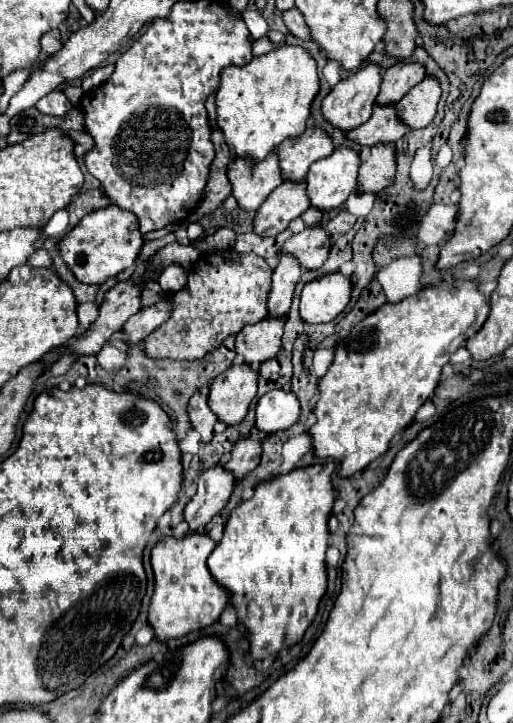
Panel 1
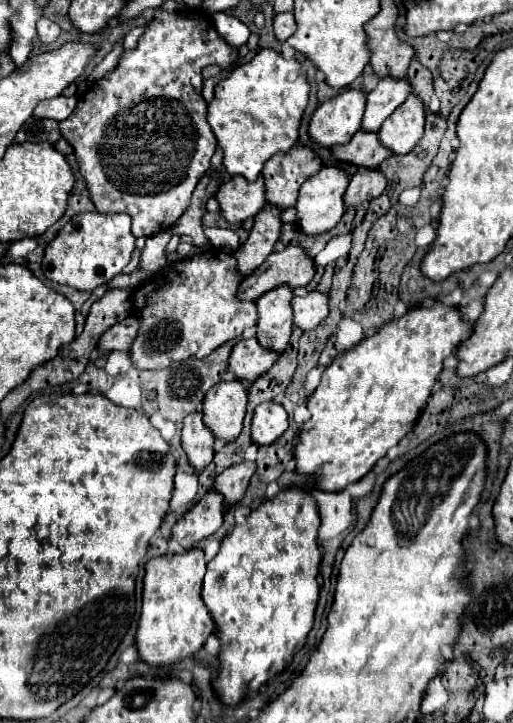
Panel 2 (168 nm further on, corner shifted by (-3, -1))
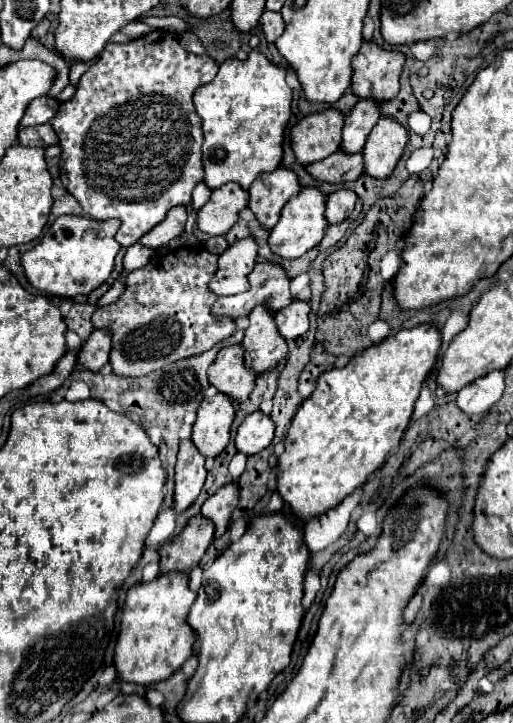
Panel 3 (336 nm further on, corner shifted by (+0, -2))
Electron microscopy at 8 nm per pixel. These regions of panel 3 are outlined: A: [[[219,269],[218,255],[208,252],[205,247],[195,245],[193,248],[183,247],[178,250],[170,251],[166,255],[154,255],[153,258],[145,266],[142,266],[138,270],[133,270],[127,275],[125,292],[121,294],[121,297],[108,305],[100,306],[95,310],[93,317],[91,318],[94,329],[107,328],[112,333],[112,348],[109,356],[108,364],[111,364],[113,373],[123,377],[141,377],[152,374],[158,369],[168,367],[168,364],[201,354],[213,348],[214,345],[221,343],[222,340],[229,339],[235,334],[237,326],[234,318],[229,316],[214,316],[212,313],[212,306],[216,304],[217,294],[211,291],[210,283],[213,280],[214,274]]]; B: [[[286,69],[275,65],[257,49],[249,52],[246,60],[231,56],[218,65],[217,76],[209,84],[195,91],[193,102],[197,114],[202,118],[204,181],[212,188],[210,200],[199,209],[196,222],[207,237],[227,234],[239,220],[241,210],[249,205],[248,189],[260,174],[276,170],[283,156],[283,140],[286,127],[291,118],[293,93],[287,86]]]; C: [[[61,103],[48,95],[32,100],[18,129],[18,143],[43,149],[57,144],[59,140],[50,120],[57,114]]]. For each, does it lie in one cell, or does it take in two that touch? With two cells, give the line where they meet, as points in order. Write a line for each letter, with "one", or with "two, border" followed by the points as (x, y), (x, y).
A: one
B: two, border (212, 189), (229, 181), (236, 181), (247, 189)
C: two, border (49, 123), (45, 122), (20, 127)

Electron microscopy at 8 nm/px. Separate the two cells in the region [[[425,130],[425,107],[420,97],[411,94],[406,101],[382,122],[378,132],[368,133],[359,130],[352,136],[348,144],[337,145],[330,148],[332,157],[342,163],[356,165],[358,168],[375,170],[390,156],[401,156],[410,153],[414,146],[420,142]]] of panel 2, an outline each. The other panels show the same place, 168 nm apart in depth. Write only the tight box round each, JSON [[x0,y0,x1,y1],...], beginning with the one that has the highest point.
[[376,94,425,156],[330,130,392,170]]

